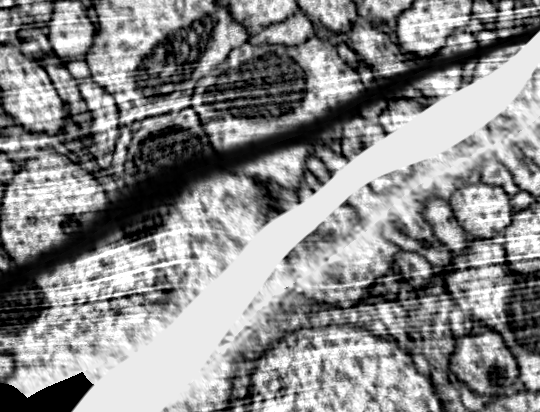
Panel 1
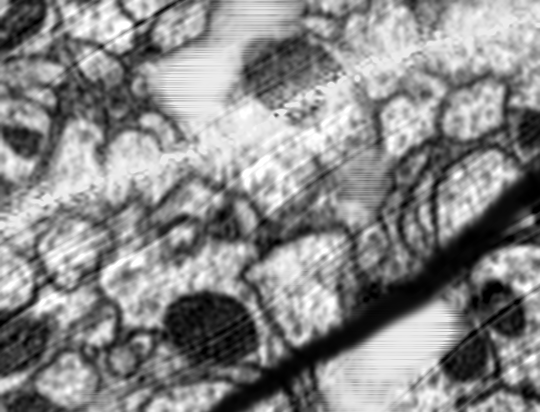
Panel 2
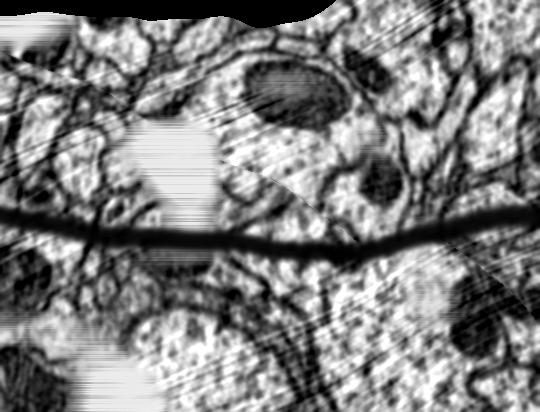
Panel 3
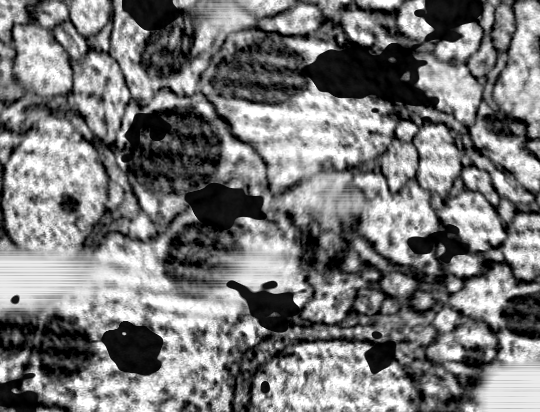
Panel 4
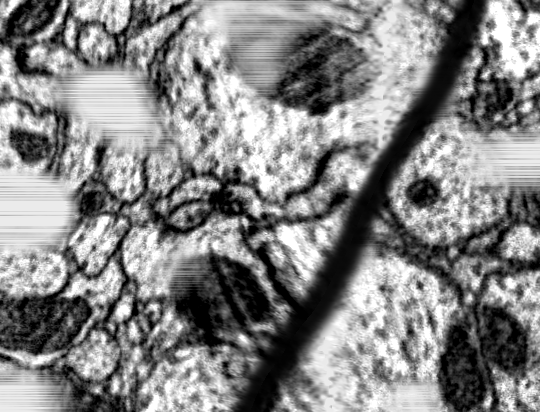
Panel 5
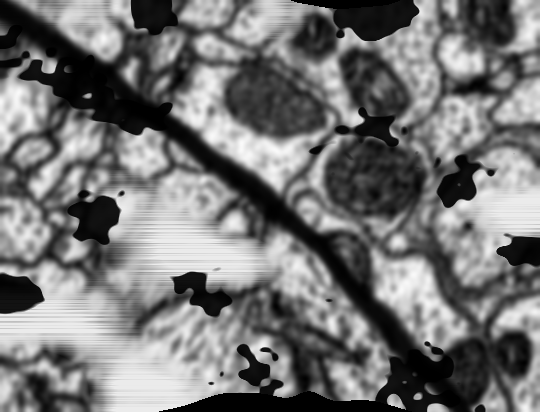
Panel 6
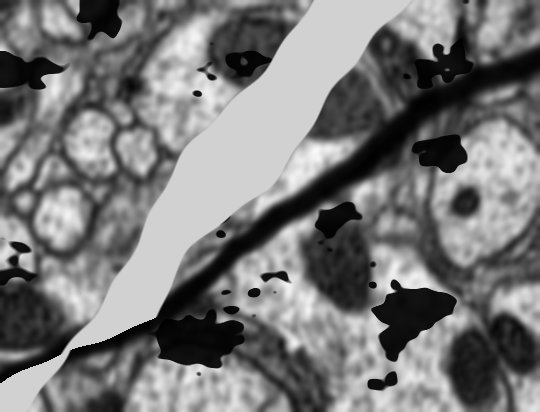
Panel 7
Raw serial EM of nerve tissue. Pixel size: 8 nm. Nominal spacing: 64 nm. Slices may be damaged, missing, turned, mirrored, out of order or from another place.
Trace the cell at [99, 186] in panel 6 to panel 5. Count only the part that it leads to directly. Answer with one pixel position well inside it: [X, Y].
[90, 199]

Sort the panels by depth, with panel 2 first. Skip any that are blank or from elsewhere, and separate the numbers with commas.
2, 5, 3, 7, 1, 4, 6

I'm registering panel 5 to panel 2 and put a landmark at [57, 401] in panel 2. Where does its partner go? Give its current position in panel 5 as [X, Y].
[87, 374]

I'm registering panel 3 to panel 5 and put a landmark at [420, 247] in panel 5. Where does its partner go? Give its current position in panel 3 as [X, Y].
[469, 245]

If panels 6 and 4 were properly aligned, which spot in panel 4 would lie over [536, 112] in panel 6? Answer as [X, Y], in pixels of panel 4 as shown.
[29, 73]

